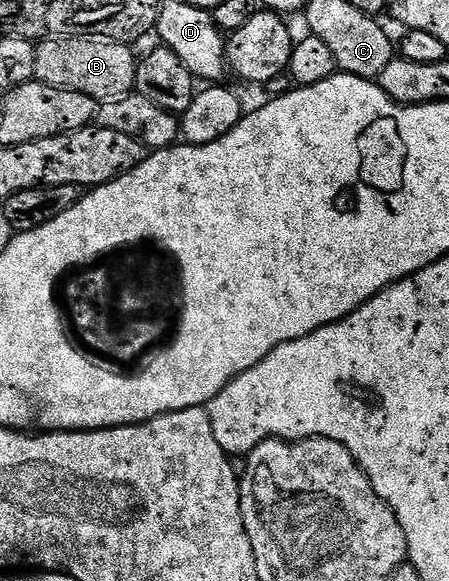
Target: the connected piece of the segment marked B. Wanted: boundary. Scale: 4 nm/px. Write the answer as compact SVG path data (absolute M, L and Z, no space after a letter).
M48 36L36 44L36 80L67 92L86 94L98 102L133 95L138 56L120 40L93 36Z

